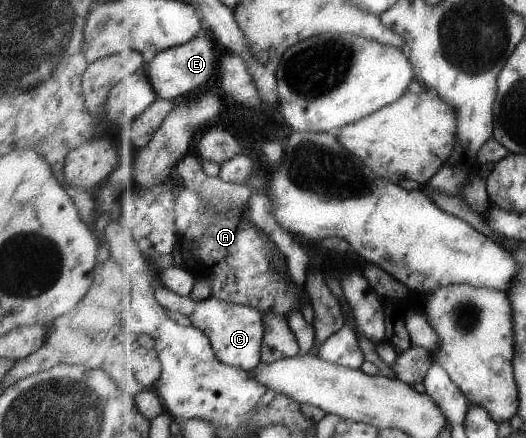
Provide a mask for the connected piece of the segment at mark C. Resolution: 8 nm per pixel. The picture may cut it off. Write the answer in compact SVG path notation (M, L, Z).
M156 289L156 297L164 307L186 315L192 325L201 329L211 339L214 351L223 363L252 373L262 362L262 342L266 330L265 317L260 310L231 304L212 295L205 300L194 301L190 296L178 295L170 289Z

